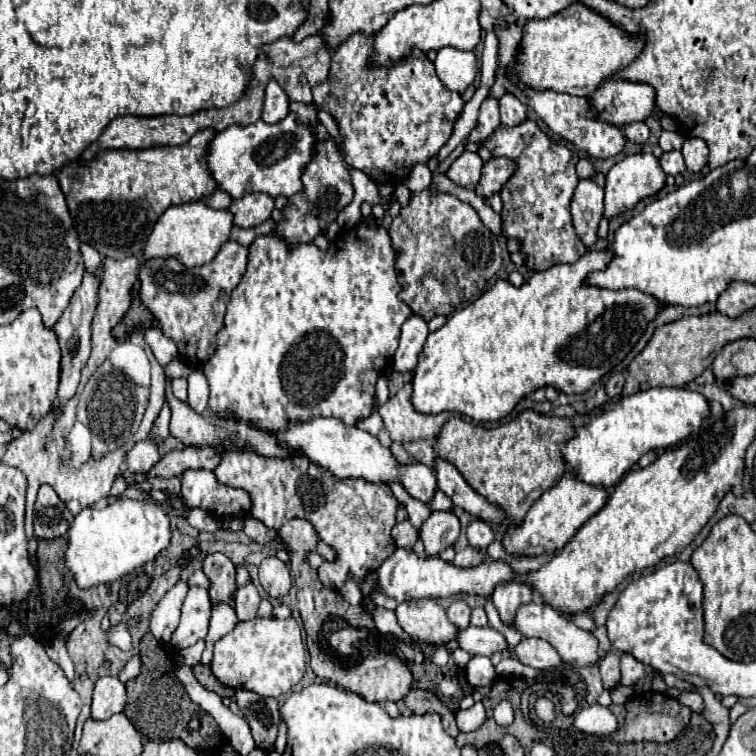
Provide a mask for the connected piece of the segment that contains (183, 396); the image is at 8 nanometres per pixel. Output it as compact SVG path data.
M173 379L171 381L171 389L173 389L173 395L179 399L179 401L187 401L187 379Z

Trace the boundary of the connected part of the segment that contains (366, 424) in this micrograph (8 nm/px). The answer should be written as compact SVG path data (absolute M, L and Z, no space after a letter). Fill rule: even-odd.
M373 413L371 417L359 421L357 427L359 427L359 429L365 429L365 431L369 431L369 433L373 433L373 435L377 435L377 433L383 429L384 425L383 421L381 421L381 417L379 417L377 413Z

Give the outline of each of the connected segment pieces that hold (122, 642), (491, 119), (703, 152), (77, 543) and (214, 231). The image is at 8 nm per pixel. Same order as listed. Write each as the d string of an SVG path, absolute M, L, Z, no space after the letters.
M120 623L108 635L110 643L123 651L129 651L132 648L129 623Z
M487 97L481 103L479 109L479 119L475 129L469 135L469 141L473 143L481 143L485 139L489 139L493 135L493 131L499 127L499 103L493 97Z
M697 137L685 139L681 151L683 151L685 165L689 171L701 171L703 165L707 163L707 145L705 145L705 141L701 141Z
M115 499L103 509L95 509L95 507L83 509L71 523L71 527L67 531L67 541L69 541L69 549L65 553L65 565L69 567L77 585L81 589L87 589L93 585L111 583L115 579L121 579L123 575L131 573L135 567L141 567L141 565L153 561L171 543L171 523L169 523L167 511L163 511L163 507L159 503Z
M201 201L195 203L185 203L185 205L175 205L169 207L153 225L145 247L143 247L143 261L149 259L177 259L185 267L197 267L209 263L219 247L229 239L229 231L233 227L233 217L225 211L215 211Z

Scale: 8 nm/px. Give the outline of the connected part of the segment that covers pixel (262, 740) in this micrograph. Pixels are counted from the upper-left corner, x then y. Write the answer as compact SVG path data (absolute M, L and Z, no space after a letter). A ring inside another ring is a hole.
M239 689L235 693L235 701L251 727L255 745L265 753L273 751L281 721L279 701L273 697L261 697L255 691L247 691L247 689Z

